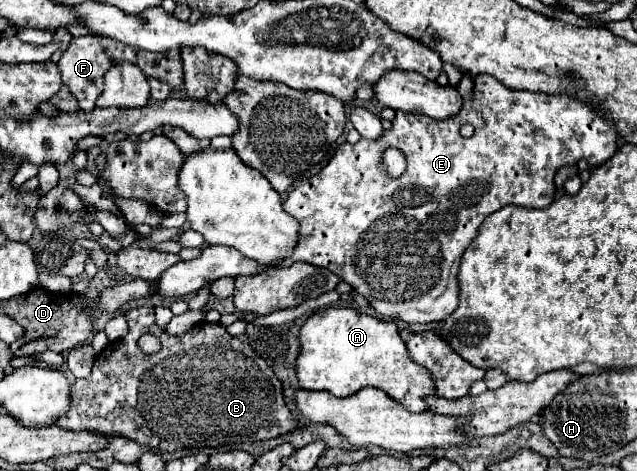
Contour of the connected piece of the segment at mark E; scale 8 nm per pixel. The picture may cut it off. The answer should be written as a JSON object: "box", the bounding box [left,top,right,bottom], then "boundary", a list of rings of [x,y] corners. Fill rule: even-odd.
{"box":[279,75,617,323],"boundary":[[[477,75],[475,77],[475,87],[473,87],[473,93],[471,97],[463,99],[463,107],[457,115],[453,117],[447,117],[447,119],[441,119],[441,121],[435,121],[435,119],[429,119],[425,115],[413,115],[413,113],[403,113],[403,111],[397,111],[395,119],[393,119],[393,127],[391,129],[385,129],[383,135],[377,139],[377,141],[369,141],[369,139],[359,139],[357,143],[343,143],[335,155],[331,157],[331,161],[327,163],[325,169],[321,169],[317,175],[313,175],[311,179],[303,181],[301,185],[297,185],[295,189],[289,191],[289,197],[287,201],[283,203],[283,209],[293,215],[297,221],[299,221],[299,233],[301,233],[301,241],[297,243],[295,251],[291,253],[289,259],[281,261],[279,265],[281,267],[289,267],[293,265],[295,261],[305,261],[305,263],[313,263],[317,267],[325,267],[329,271],[333,271],[341,281],[349,283],[357,293],[361,293],[369,303],[371,307],[377,309],[377,313],[381,317],[387,317],[391,321],[405,321],[405,323],[433,323],[433,321],[443,321],[449,313],[453,313],[453,309],[457,307],[457,295],[459,295],[459,289],[457,289],[457,269],[459,269],[459,261],[461,261],[461,255],[463,251],[467,249],[467,245],[477,237],[479,233],[479,227],[483,225],[485,217],[489,217],[491,213],[499,211],[501,207],[505,205],[523,205],[523,207],[549,207],[555,199],[555,185],[553,185],[553,177],[557,173],[559,167],[563,165],[573,165],[577,163],[579,159],[587,159],[593,167],[601,165],[603,161],[607,161],[613,153],[617,151],[617,129],[613,129],[613,121],[607,117],[605,111],[601,109],[595,109],[591,107],[589,103],[585,103],[583,99],[577,99],[577,95],[573,93],[557,93],[557,95],[547,95],[547,93],[529,93],[529,91],[515,91],[515,89],[507,89],[505,85],[501,85],[497,79],[489,77],[489,75]],[[461,125],[473,125],[475,127],[475,133],[471,137],[461,137],[459,135],[459,127]],[[383,147],[397,147],[405,153],[407,157],[407,171],[403,173],[403,177],[399,179],[389,179],[381,169],[379,169],[379,157],[381,157],[381,149]],[[471,187],[483,187],[483,189],[477,189],[473,191],[473,195],[463,195],[467,189]],[[415,195],[421,195],[417,199],[413,199],[413,203],[409,203],[411,197]],[[431,225],[431,229],[427,231],[425,227]]]}

